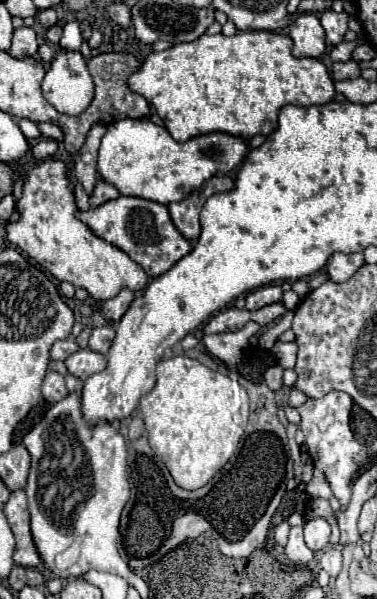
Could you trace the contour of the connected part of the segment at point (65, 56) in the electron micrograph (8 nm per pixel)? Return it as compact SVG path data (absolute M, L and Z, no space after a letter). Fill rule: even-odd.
M58 49L44 81L42 93L64 115L80 115L94 99L94 83L80 51Z

